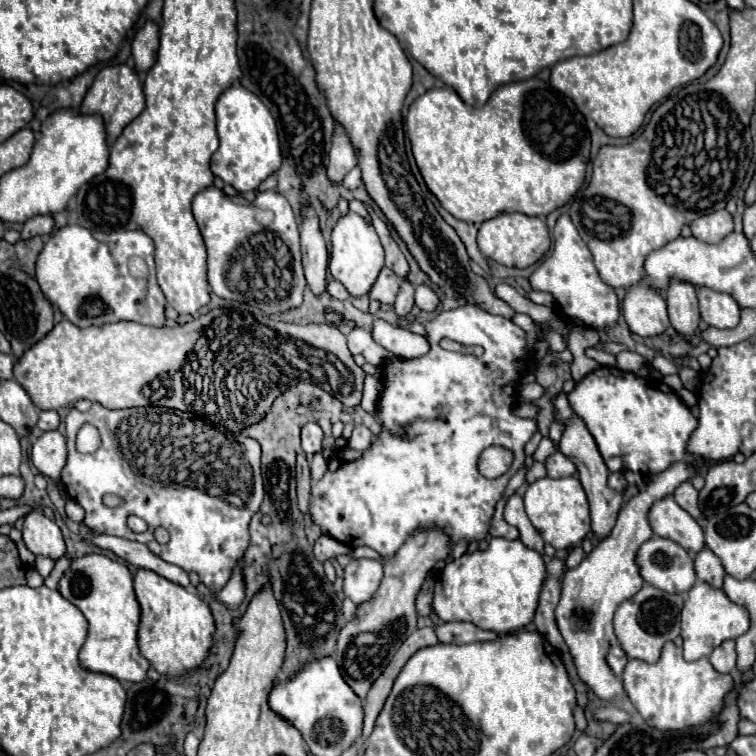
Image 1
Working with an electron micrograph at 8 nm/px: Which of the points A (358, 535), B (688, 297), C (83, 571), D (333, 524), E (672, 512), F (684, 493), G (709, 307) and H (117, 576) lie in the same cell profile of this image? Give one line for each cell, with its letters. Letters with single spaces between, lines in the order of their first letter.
A D
B
C H
E
F
G

